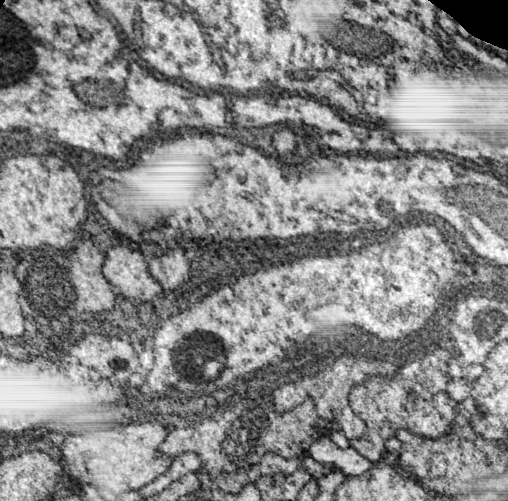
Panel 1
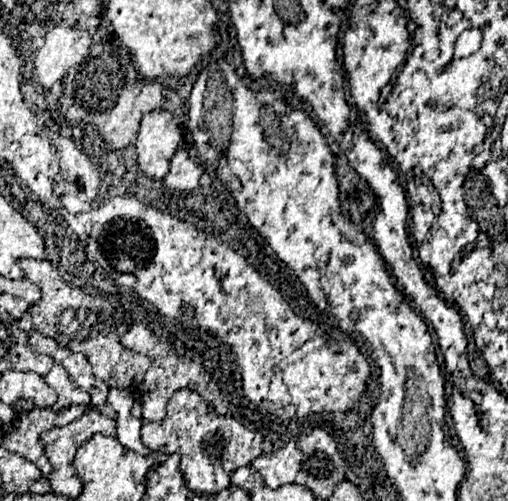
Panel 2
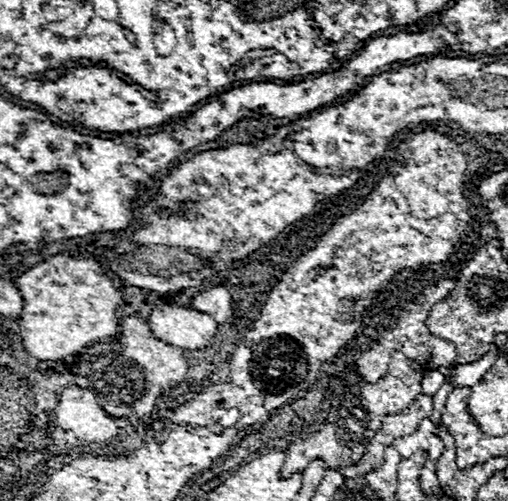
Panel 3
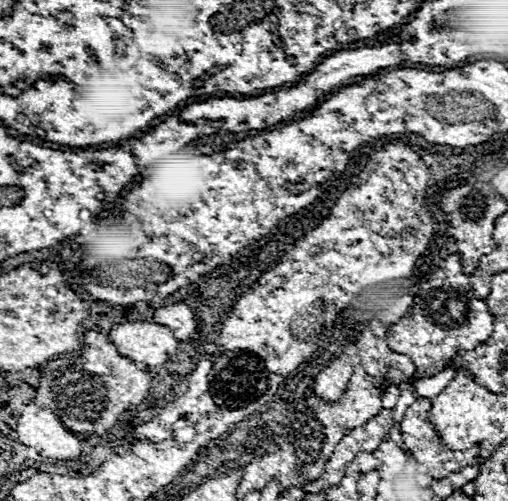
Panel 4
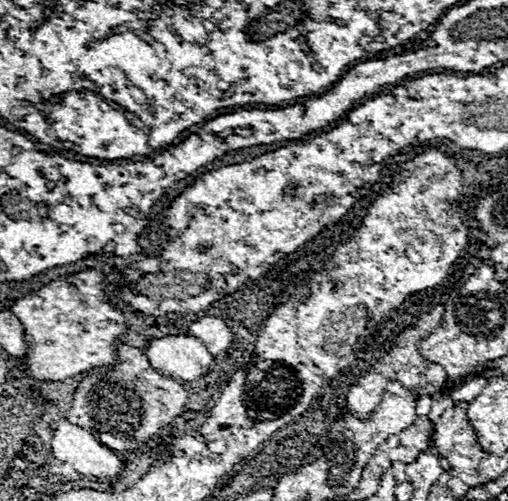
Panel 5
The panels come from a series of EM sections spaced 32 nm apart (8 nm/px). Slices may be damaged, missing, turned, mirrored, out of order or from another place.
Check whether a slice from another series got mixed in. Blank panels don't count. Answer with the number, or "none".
none

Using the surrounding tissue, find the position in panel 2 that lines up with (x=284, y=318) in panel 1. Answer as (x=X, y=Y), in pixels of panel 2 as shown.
(x=208, y=293)

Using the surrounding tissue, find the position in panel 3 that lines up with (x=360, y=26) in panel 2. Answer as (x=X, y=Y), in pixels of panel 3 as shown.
(x=79, y=113)

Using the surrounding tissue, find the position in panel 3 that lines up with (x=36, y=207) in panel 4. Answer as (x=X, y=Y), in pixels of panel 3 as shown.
(x=76, y=194)

